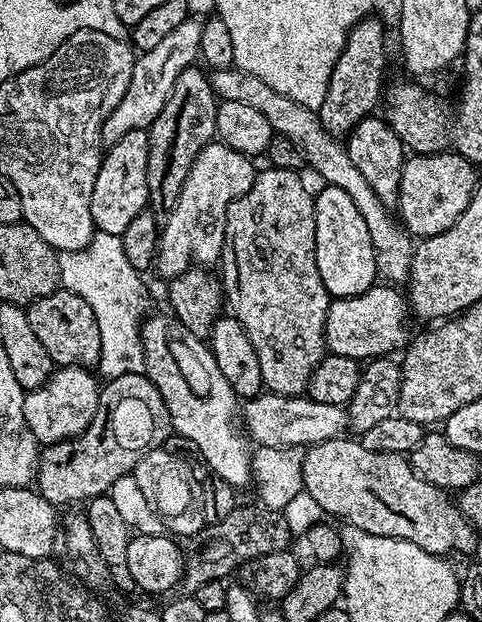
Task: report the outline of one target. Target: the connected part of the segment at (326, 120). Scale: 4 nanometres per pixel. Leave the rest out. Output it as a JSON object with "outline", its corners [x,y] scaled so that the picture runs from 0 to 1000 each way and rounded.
{"outline":[[[763,27],[739,39],[720,58],[720,71],[691,105],[683,124],[683,143],[674,143],[674,162],[662,170],[666,201],[687,217],[718,220],[751,191],[763,190],[778,170],[788,170],[797,151],[795,119],[803,114],[803,56],[778,27]]]}

